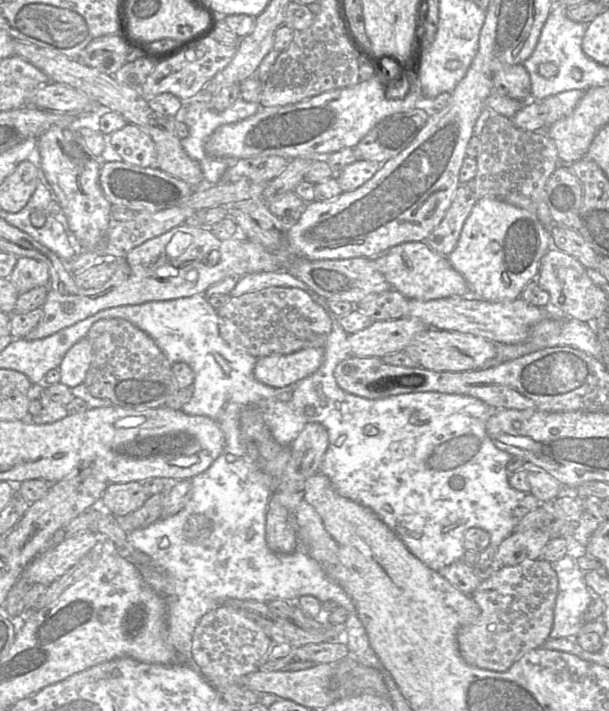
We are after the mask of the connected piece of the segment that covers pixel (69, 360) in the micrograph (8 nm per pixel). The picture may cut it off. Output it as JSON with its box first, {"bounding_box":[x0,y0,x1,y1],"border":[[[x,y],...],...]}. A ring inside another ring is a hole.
{"bounding_box":[58,337,92,388],"border":[[[87,337],[83,338],[65,354],[58,368],[60,382],[69,388],[83,384],[92,359],[92,345]]]}

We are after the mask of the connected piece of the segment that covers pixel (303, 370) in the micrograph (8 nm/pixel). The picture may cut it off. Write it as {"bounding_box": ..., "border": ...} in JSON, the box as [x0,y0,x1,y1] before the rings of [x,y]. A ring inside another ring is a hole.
{"bounding_box":[253,347,324,388],"border":[[[324,347],[306,348],[286,355],[273,355],[257,359],[253,375],[259,382],[274,388],[283,388],[301,380],[320,367],[324,359]]]}

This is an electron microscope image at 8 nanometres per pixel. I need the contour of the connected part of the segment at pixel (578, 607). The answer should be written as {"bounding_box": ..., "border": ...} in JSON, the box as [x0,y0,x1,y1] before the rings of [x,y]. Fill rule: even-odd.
{"bounding_box":[550,555,593,638],"border":[[[565,555],[551,563],[558,577],[558,593],[550,638],[572,638],[581,633],[583,615],[593,599],[576,560]]]}

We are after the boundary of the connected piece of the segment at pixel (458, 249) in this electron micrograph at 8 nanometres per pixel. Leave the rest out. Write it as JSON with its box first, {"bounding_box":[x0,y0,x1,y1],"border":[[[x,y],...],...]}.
{"bounding_box":[447,198,557,302],"border":[[[482,198],[480,200],[477,200],[476,204],[473,206],[470,215],[468,216],[463,225],[460,237],[458,239],[458,243],[454,248],[454,250],[447,256],[447,259],[451,264],[451,266],[456,271],[458,271],[466,280],[470,296],[480,300],[493,301],[493,302],[511,301],[521,297],[522,291],[524,290],[526,285],[529,282],[536,280],[540,270],[541,259],[548,252],[549,249],[557,249],[557,248],[551,248],[550,231],[540,223],[538,218],[533,213],[523,208],[519,208],[509,203],[503,202],[501,200]]]}

